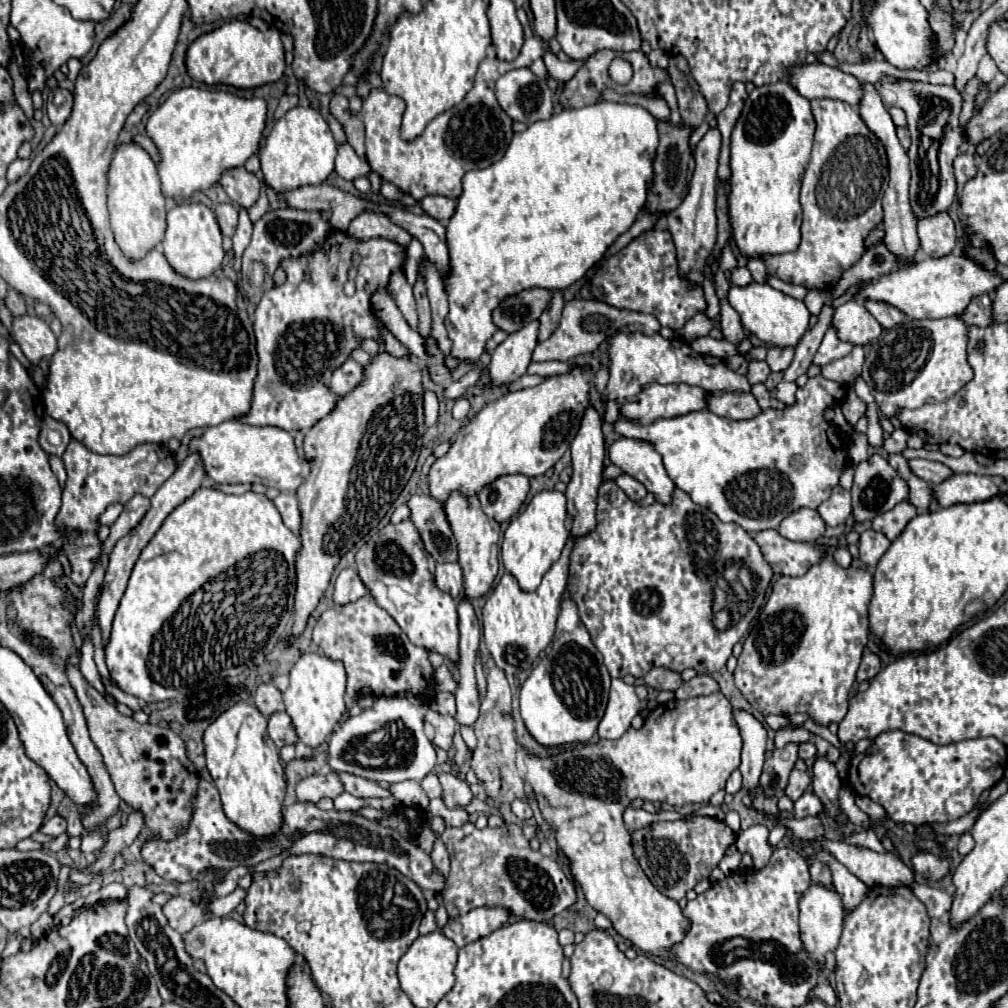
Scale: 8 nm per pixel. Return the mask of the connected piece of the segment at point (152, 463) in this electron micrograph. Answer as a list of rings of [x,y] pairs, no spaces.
[[[72,439],[62,455],[62,463],[66,469],[66,487],[62,491],[62,509],[58,513],[58,525],[66,529],[82,529],[84,535],[64,543],[64,553],[72,563],[70,579],[84,587],[86,579],[90,577],[98,557],[100,557],[100,541],[96,537],[98,523],[96,519],[106,511],[112,503],[126,503],[134,495],[152,497],[156,489],[176,471],[176,457],[174,453],[160,443],[144,443],[132,449],[130,453],[116,457],[116,455],[98,455],[88,451],[80,441]]]

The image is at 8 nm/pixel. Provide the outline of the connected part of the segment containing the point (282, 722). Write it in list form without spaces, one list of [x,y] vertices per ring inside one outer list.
[[[276,711],[270,715],[268,719],[268,729],[266,729],[268,737],[274,741],[274,745],[280,749],[284,745],[292,745],[296,743],[296,733],[290,725],[290,717],[284,711]]]

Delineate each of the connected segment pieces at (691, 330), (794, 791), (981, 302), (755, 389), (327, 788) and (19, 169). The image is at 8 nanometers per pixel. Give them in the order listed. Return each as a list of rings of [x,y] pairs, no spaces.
[[[700,311],[700,315],[694,315],[682,329],[682,335],[688,339],[688,337],[698,337],[698,335],[708,335],[714,327],[714,319],[708,319],[704,311]]]
[[[794,769],[794,771],[790,773],[790,781],[788,781],[788,787],[786,787],[786,795],[788,795],[792,801],[796,801],[796,799],[806,791],[808,785],[810,785],[810,775],[808,775],[806,771]]]
[[[980,295],[976,299],[972,299],[972,303],[968,303],[968,311],[964,311],[964,315],[960,315],[960,319],[964,319],[964,323],[968,325],[978,325],[978,327],[986,327],[992,323],[992,299],[988,295]]]
[[[756,383],[756,385],[752,385],[752,395],[758,399],[758,403],[760,403],[762,409],[770,409],[770,403],[768,403],[770,393],[768,393],[768,389],[764,387],[764,383]]]
[[[332,771],[326,775],[320,775],[320,773],[310,775],[302,781],[298,781],[298,785],[296,785],[296,797],[302,803],[316,803],[322,797],[336,799],[342,791],[344,791],[344,787],[338,781],[336,773],[332,773]]]
[[[16,159],[10,163],[8,167],[8,183],[14,183],[16,179],[20,179],[30,167],[30,159]]]

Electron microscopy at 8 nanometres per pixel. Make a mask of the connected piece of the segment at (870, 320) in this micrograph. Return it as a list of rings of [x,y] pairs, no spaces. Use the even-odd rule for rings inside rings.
[[[848,301],[836,309],[834,327],[838,329],[840,339],[852,345],[874,343],[884,335],[884,327],[858,301]]]

